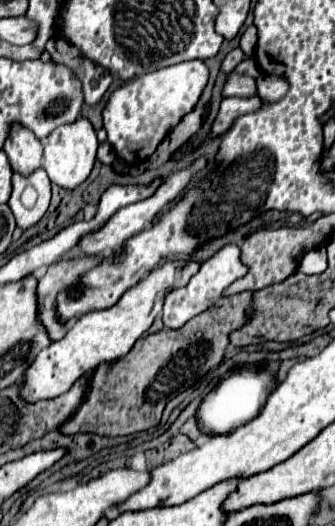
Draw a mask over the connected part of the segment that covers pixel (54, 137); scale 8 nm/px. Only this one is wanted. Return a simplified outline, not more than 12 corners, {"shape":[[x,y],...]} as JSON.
{"shape":[[88,119],[44,141],[42,167],[62,189],[82,185],[98,139]]}

